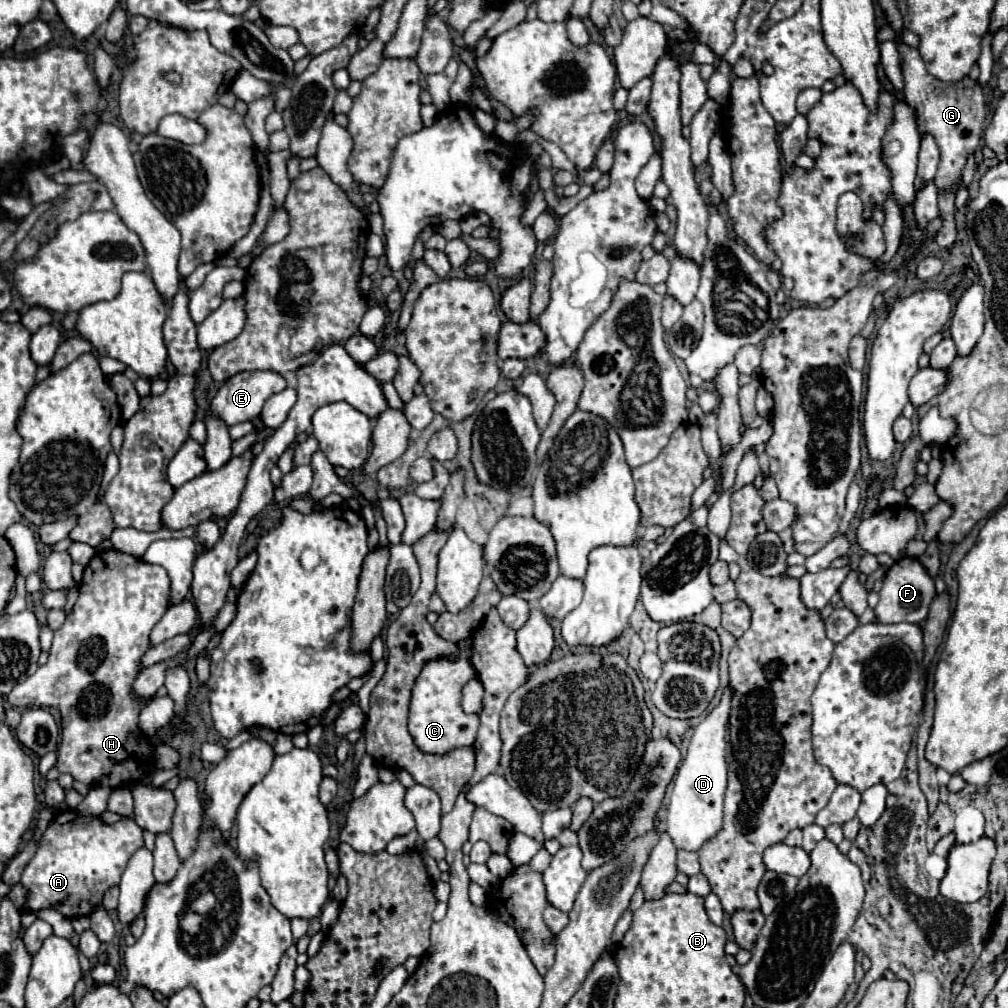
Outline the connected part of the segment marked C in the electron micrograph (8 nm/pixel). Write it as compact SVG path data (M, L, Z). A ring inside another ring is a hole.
M472 636L460 640L456 646L456 658L442 656L426 662L412 688L408 730L414 744L426 754L448 754L454 748L472 748L480 726L478 714L466 714L462 710L462 688L468 680L476 678L472 664Z

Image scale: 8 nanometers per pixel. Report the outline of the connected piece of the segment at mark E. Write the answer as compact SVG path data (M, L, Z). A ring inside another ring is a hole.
M264 370L264 372L238 372L236 376L228 378L220 390L216 392L216 396L210 402L210 410L214 412L214 416L220 416L228 426L238 424L238 422L246 422L246 420L254 420L258 418L266 398L270 394L282 392L286 388L286 380L282 374L272 372L272 370Z

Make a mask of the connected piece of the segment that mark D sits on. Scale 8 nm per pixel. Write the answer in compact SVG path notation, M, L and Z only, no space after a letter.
M732 686L724 688L722 700L718 706L708 712L708 716L694 728L686 760L682 762L678 776L674 780L674 790L668 804L668 834L674 840L676 848L700 850L700 846L714 836L722 826L722 800L726 791L726 736L728 736L728 716Z

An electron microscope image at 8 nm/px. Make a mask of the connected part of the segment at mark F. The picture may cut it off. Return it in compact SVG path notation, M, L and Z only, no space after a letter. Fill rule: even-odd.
M900 558L894 562L894 566L886 572L884 586L880 590L880 602L874 608L876 618L882 624L896 624L896 622L922 622L928 614L928 606L934 600L934 580L928 576L926 568L920 564L918 558Z

